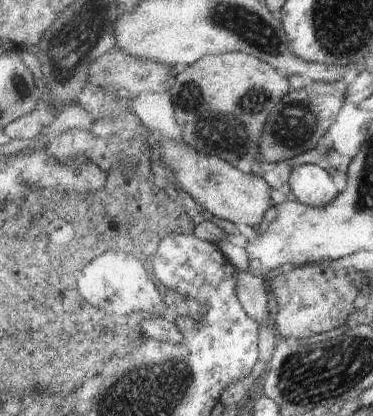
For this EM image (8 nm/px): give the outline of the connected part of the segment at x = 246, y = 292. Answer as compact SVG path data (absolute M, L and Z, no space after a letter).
M236 269L236 281L240 301L248 313L259 323L269 323L269 299L267 281L250 270Z

